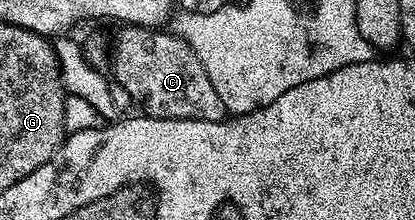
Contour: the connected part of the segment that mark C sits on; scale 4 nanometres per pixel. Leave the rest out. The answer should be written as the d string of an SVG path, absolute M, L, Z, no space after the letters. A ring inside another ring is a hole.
M133 26L119 27L118 37L112 40L112 66L114 64L113 83L123 88L147 116L154 116L157 120L203 120L216 122L227 119L228 113L220 94L216 94L216 86L202 69L200 58L196 58L196 50L188 46L188 42L181 36L174 35L170 30L157 28L136 28Z

